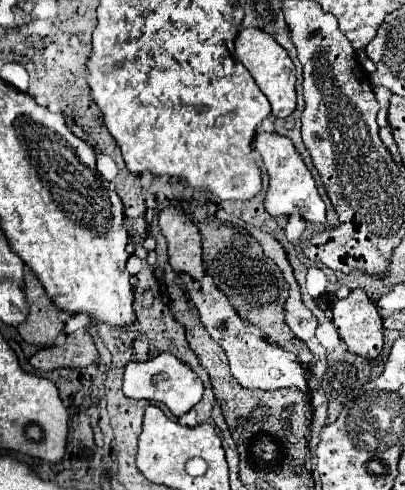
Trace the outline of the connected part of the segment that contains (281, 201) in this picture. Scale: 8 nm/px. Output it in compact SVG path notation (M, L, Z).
M256 133L254 149L262 157L262 161L268 169L268 177L270 177L268 191L266 191L266 197L264 197L264 209L274 217L296 213L306 221L326 223L324 201L318 195L318 189L316 189L316 183L312 179L310 169L304 165L302 157L296 151L296 147L292 145L292 141L284 135L278 135L278 133Z

